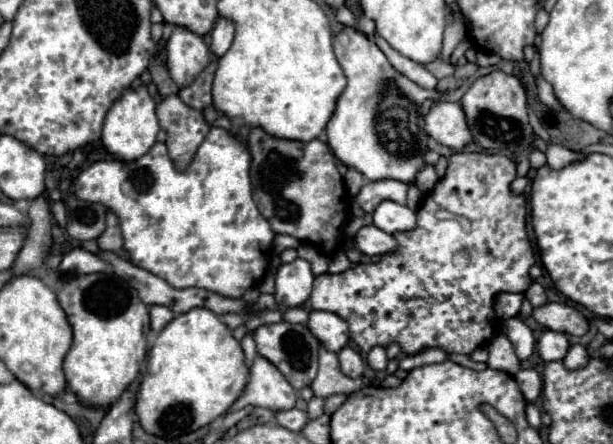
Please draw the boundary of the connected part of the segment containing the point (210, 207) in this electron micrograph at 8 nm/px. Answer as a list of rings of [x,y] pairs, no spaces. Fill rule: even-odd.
[[[211,127],[211,131],[207,133],[205,141],[199,145],[195,157],[191,159],[189,167],[179,171],[175,167],[175,163],[171,161],[169,153],[167,153],[167,145],[165,143],[155,143],[141,159],[135,161],[97,161],[91,163],[85,171],[81,171],[75,179],[75,197],[79,197],[81,201],[91,201],[91,203],[103,203],[111,213],[115,213],[119,217],[119,225],[123,231],[123,239],[125,239],[125,249],[131,253],[131,263],[135,263],[141,269],[147,269],[149,273],[165,279],[169,285],[177,287],[177,289],[187,289],[187,287],[199,287],[199,289],[207,289],[207,291],[215,291],[219,295],[225,297],[243,297],[243,293],[255,285],[255,281],[259,283],[265,275],[267,269],[267,261],[269,261],[269,253],[271,253],[271,243],[275,233],[269,227],[269,221],[259,213],[253,195],[251,195],[251,179],[249,179],[249,169],[251,169],[251,155],[247,151],[245,145],[241,145],[229,131],[221,129],[221,127]]]

